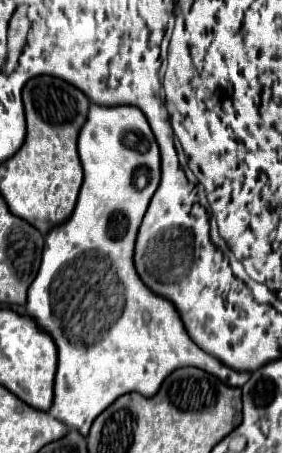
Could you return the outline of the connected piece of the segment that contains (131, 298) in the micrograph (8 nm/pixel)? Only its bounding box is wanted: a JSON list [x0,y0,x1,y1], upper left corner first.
[25,104,249,436]

